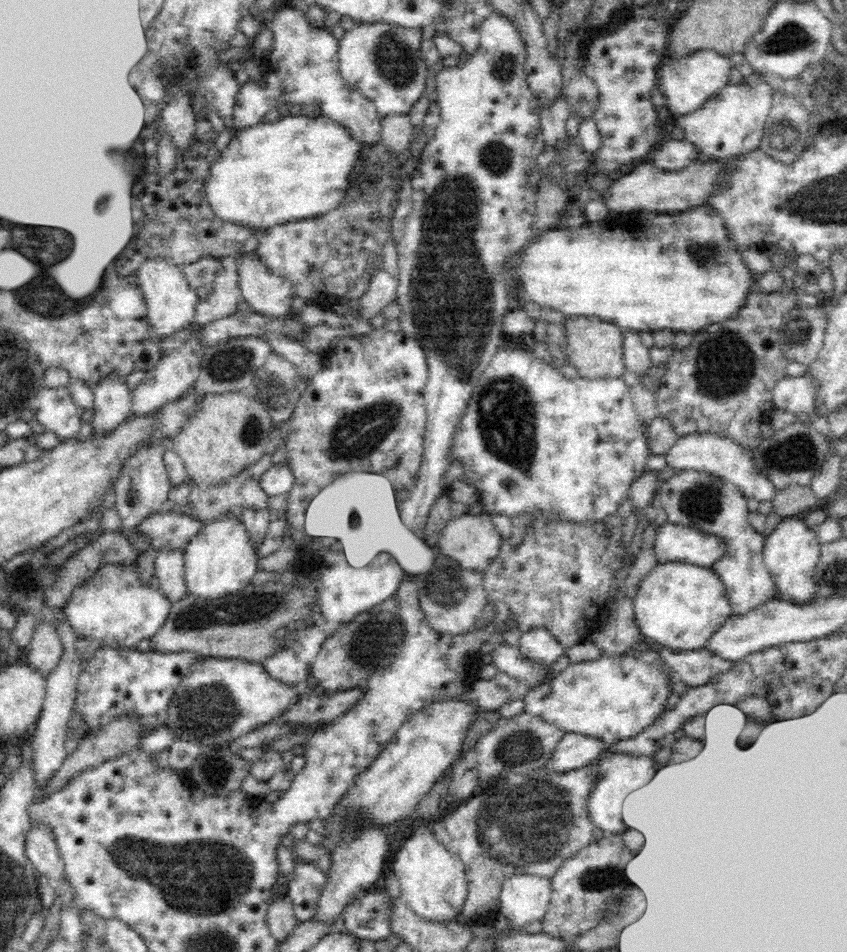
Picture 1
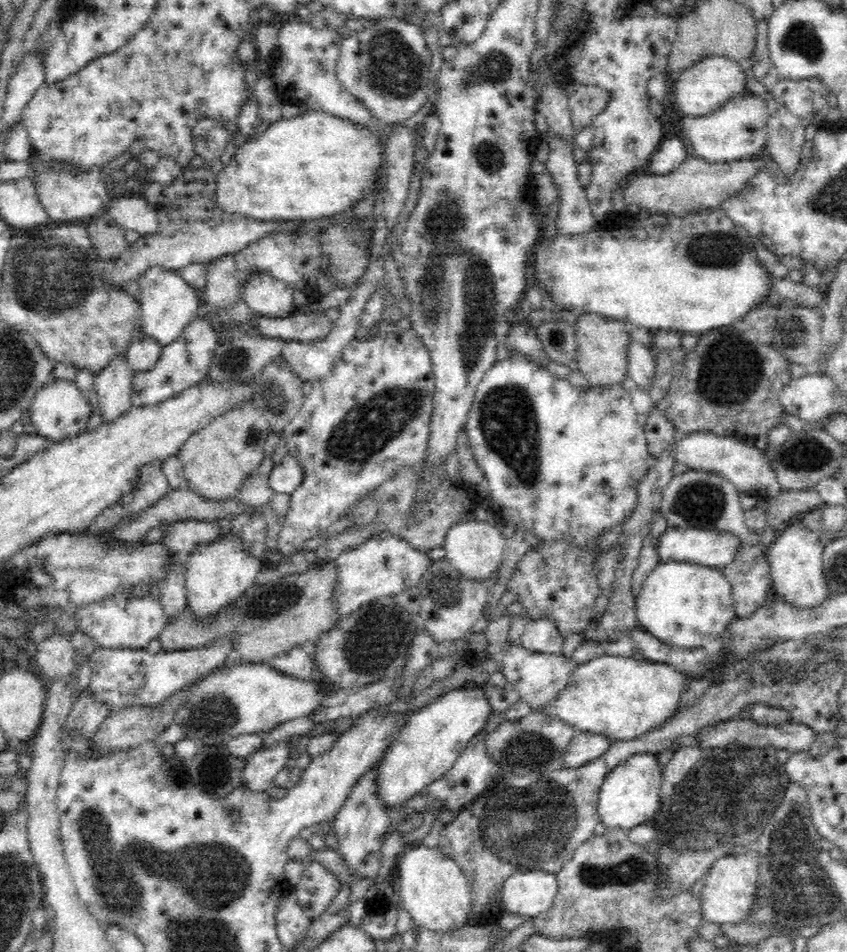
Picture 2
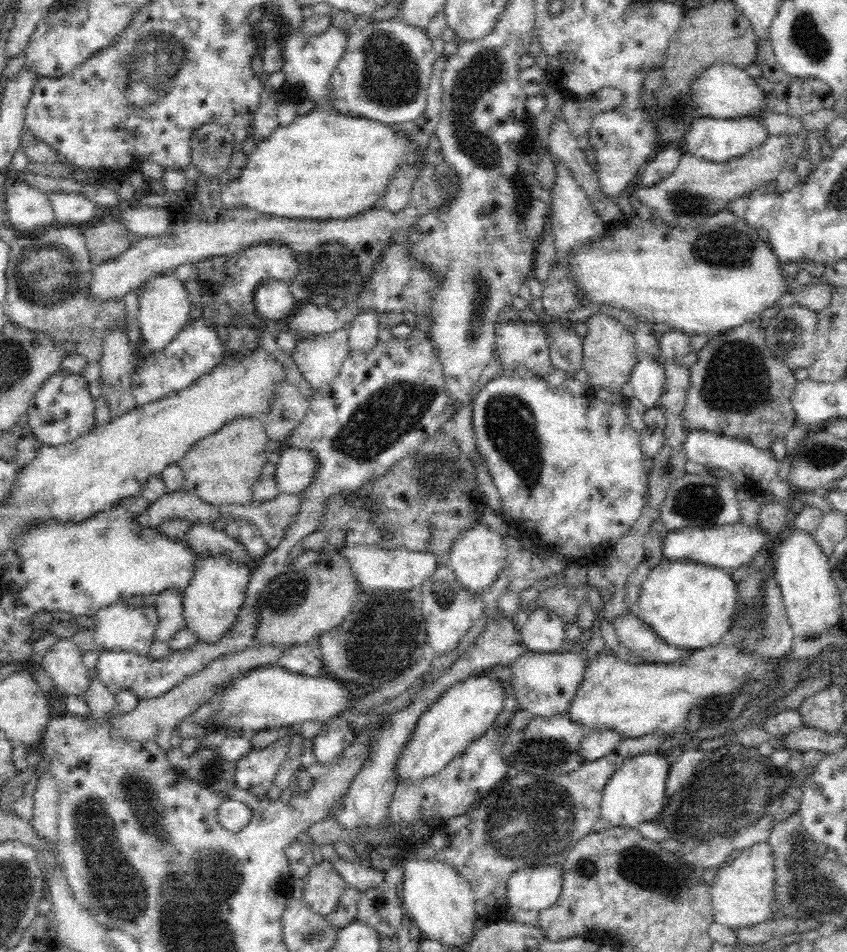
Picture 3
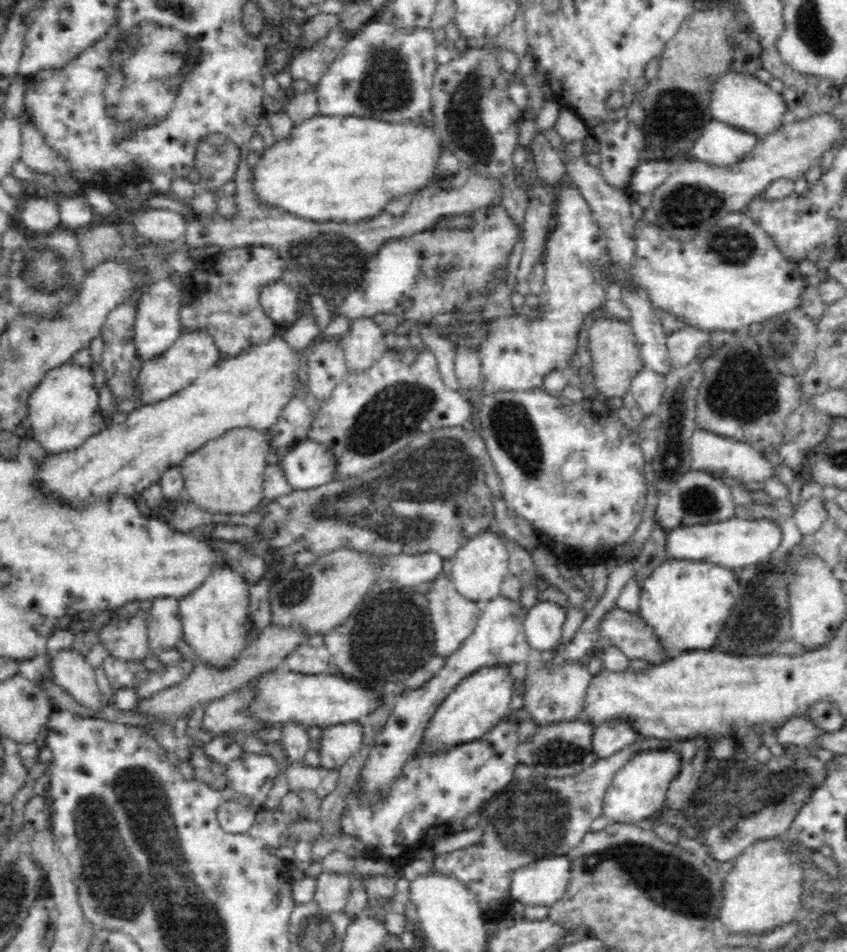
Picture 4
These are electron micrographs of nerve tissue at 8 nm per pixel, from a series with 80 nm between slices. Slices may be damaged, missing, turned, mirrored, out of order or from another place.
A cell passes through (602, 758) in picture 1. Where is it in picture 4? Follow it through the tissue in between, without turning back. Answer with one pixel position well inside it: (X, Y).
(637, 792)

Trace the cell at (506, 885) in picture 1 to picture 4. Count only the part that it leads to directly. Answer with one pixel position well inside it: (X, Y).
(540, 885)

